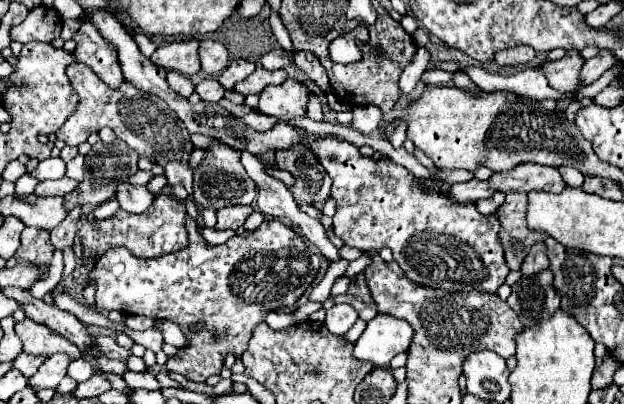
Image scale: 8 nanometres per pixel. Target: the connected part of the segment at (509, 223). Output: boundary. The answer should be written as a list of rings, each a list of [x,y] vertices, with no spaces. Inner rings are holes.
[[[508,193],[506,201],[496,211],[500,221],[500,243],[510,271],[518,271],[530,247],[544,241],[544,233],[530,231],[526,225],[526,193]]]

